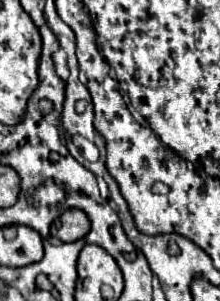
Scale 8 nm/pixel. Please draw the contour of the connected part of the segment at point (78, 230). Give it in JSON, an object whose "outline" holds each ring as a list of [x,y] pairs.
{"outline":[[[67,210],[63,212],[51,226],[51,236],[59,238],[61,242],[75,242],[79,238],[85,238],[89,232],[91,222],[83,210]]]}

